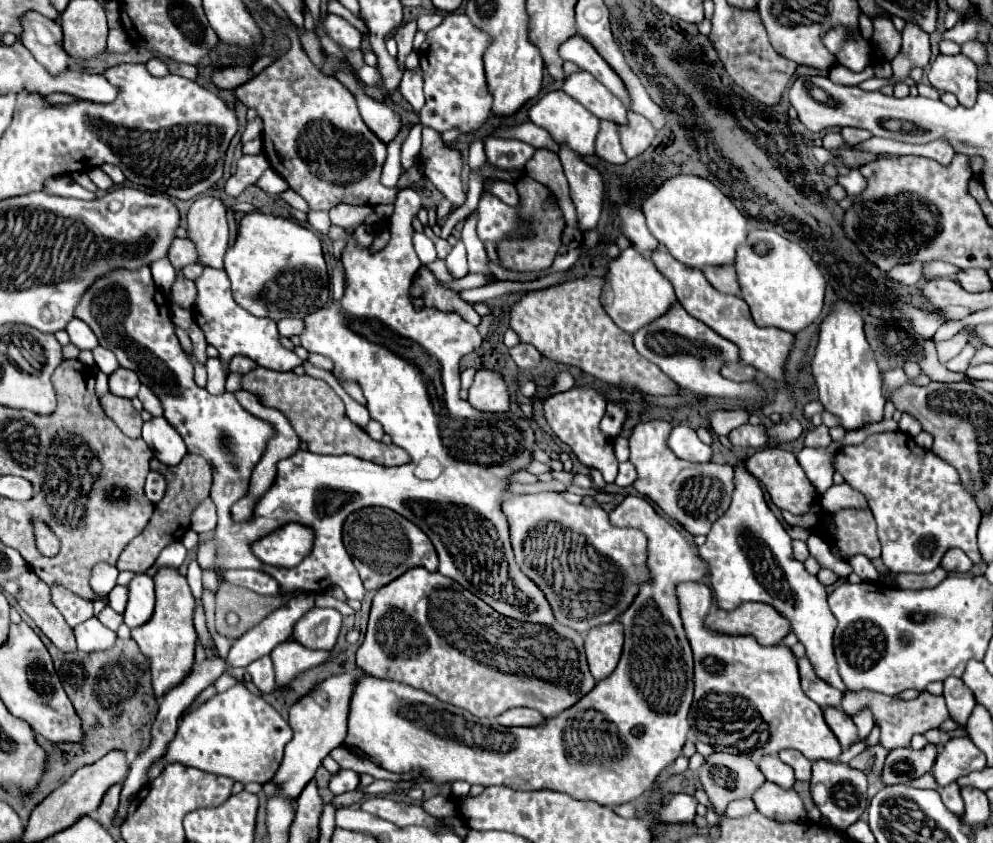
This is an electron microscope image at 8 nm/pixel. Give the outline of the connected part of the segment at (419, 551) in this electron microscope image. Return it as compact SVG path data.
M366 507L350 513L344 521L342 537L344 547L356 563L362 583L368 591L388 585L392 579L398 579L402 571L408 571L412 567L426 567L428 571L438 571L438 555L426 533L402 515L392 513L390 509Z

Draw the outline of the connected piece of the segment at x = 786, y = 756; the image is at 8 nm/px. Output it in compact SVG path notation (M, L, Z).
M786 749L786 751L780 751L780 759L794 769L796 781L810 781L810 767L812 767L812 763L804 755L800 755L794 749Z

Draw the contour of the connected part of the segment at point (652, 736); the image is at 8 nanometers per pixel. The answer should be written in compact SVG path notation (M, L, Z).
M626 497L610 513L610 521L616 523L616 527L640 529L648 537L648 569L652 573L652 583L640 585L640 593L634 603L618 617L624 625L626 641L620 665L612 671L612 675L598 681L588 695L584 695L568 711L562 711L562 715L544 719L540 727L504 729L494 719L472 717L468 711L442 703L422 689L362 673L350 699L348 735L344 745L364 751L372 763L394 773L406 773L420 767L424 769L424 777L432 783L468 781L470 785L504 785L520 791L552 789L610 807L634 801L648 791L658 773L676 761L690 729L688 711L692 705L694 669L692 649L680 617L676 585L684 581L702 581L708 567L706 561L700 559L696 547L688 543L662 515L658 515L644 497Z

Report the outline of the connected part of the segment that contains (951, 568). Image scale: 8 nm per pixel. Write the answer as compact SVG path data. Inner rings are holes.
M948 549L948 553L944 555L942 563L940 563L950 575L956 573L956 575L964 575L972 569L972 561L968 559L968 555L960 549Z

